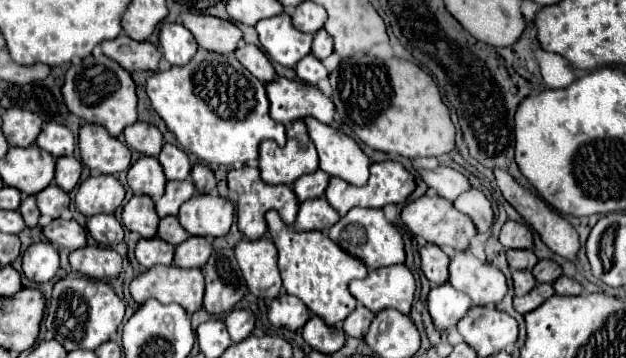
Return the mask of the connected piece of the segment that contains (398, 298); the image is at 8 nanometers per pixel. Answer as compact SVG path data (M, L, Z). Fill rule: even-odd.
M403 263L389 265L369 271L365 279L351 281L349 291L359 303L363 303L373 313L391 307L407 315L413 305L415 279Z

